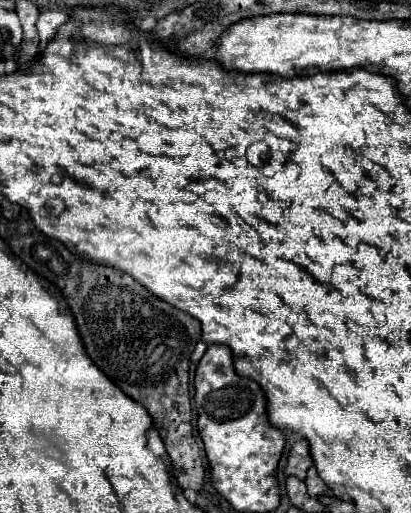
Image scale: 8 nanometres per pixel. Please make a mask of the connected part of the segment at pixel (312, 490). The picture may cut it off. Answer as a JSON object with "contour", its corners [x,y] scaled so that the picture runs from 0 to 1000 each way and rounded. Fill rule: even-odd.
{"contour":[[[754,910],[749,914],[749,930],[745,930],[745,945],[749,945],[749,961],[759,965],[759,969],[774,969],[783,957],[788,957],[788,942],[783,942],[783,934],[774,930],[774,922],[769,922],[769,910]]]}

